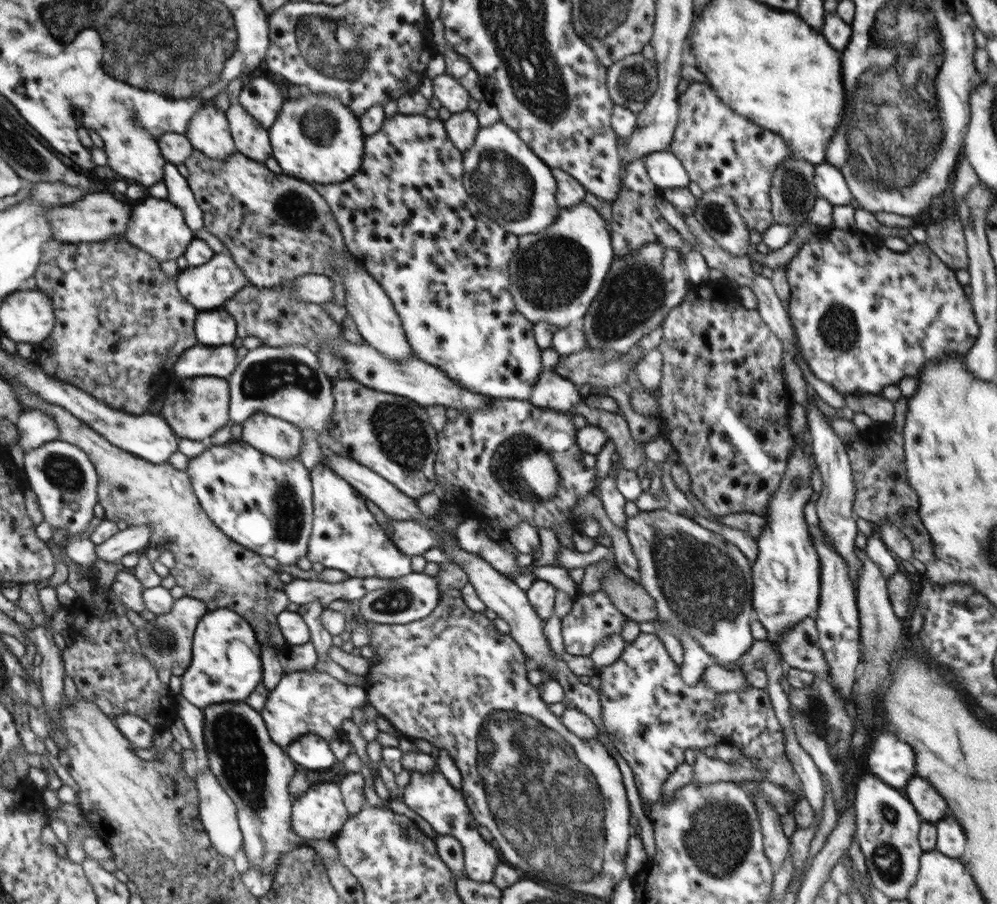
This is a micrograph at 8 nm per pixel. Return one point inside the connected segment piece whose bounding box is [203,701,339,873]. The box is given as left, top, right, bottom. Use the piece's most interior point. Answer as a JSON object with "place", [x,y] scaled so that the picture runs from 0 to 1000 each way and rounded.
{"place":[256,854]}

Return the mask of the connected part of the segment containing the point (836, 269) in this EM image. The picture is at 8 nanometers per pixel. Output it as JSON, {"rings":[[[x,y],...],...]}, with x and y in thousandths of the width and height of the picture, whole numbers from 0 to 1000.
{"rings":[[[836,250],[830,252],[825,263],[813,263],[807,268],[798,280],[798,283],[789,292],[787,304],[792,317],[792,330],[789,336],[791,354],[797,365],[797,369],[803,383],[805,396],[817,414],[818,418],[826,420],[844,436],[854,437],[884,437],[888,428],[899,426],[908,417],[919,417],[930,405],[930,400],[938,396],[946,396],[948,392],[968,392],[981,374],[983,362],[979,348],[975,343],[972,329],[967,324],[967,317],[960,311],[958,298],[953,298],[941,283],[926,268],[913,270],[907,281],[899,281],[891,277],[888,270],[884,270],[876,260],[867,257],[853,257]]]}

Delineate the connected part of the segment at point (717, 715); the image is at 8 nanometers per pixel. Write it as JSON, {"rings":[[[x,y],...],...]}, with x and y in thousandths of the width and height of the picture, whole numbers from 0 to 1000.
{"rings":[[[643,699],[634,710],[627,712],[619,729],[612,737],[599,740],[603,754],[600,764],[604,796],[611,817],[635,852],[648,903],[651,889],[663,882],[664,867],[681,845],[687,843],[686,831],[693,827],[701,832],[719,823],[738,824],[755,841],[759,851],[763,852],[766,864],[792,873],[799,881],[799,887],[806,884],[803,863],[787,831],[787,814],[773,780],[770,762],[750,758],[742,765],[718,767],[710,760],[710,756],[704,749],[696,759],[690,759],[684,752],[683,738],[674,731],[666,711],[657,700]]]}

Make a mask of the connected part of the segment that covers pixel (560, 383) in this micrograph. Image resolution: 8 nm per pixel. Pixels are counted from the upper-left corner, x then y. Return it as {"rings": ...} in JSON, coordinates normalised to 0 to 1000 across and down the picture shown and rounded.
{"rings":[[[546,408],[539,415],[538,425],[534,429],[531,445],[548,454],[558,454],[566,458],[576,459],[576,450],[578,450],[578,447],[586,447],[587,440],[581,435],[580,427],[564,418],[557,409]]]}

